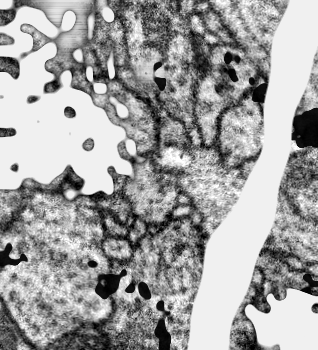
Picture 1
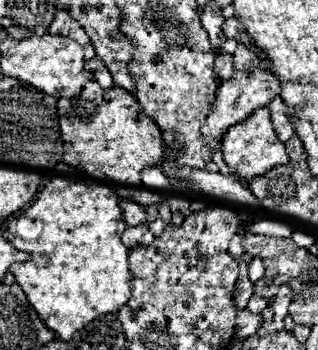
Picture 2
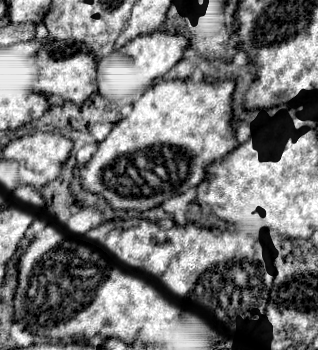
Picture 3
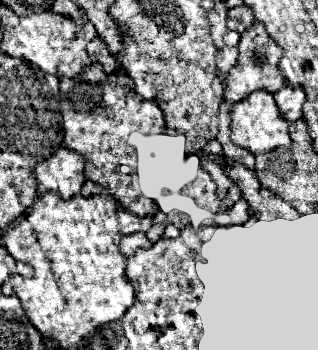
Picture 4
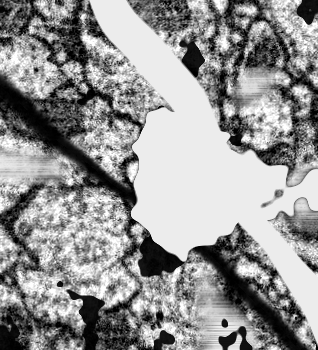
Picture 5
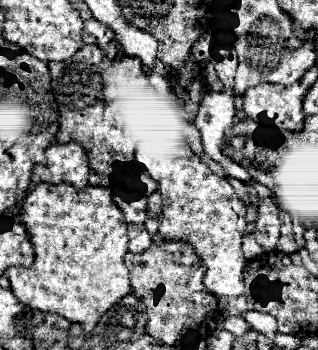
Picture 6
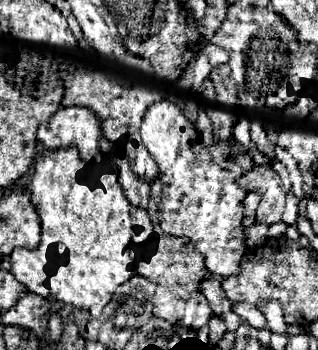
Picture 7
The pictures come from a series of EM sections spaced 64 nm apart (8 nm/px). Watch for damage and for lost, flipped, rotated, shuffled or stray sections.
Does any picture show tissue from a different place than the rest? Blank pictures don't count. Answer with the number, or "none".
3

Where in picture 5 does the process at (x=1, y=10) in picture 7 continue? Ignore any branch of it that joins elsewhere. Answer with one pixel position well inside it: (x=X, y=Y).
(x=26, y=67)

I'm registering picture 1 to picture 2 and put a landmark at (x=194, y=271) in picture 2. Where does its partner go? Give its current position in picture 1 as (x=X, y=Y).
(x=171, y=271)

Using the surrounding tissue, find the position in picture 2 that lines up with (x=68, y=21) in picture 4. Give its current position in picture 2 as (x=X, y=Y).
(x=65, y=37)

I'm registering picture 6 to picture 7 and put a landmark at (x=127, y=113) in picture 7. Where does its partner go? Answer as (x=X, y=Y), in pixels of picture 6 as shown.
(x=119, y=148)

